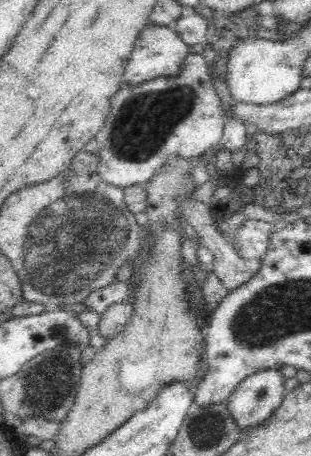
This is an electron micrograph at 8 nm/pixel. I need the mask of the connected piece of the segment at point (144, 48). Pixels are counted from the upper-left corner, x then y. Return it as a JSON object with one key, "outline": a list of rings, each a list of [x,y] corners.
{"outline":[[[150,22],[141,30],[135,41],[134,49],[131,51],[122,76],[121,85],[139,86],[151,78],[175,76],[179,74],[183,58],[189,53],[189,45],[181,40],[174,27],[157,26]]]}

